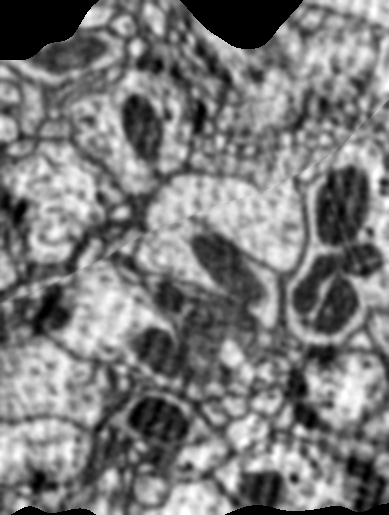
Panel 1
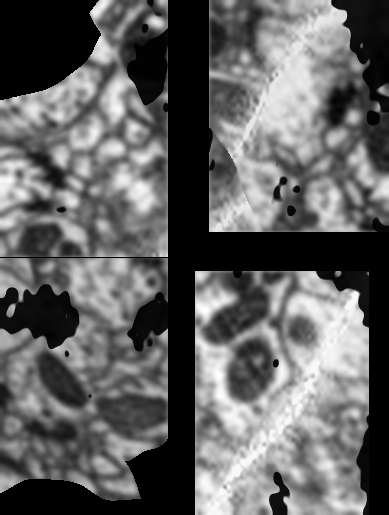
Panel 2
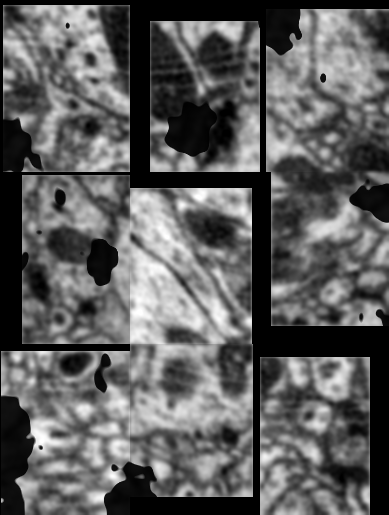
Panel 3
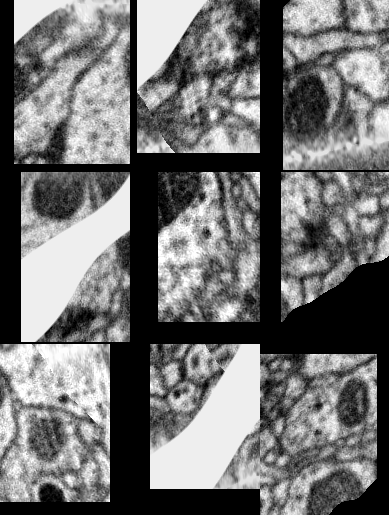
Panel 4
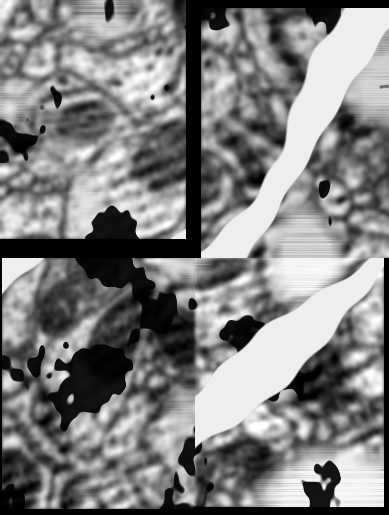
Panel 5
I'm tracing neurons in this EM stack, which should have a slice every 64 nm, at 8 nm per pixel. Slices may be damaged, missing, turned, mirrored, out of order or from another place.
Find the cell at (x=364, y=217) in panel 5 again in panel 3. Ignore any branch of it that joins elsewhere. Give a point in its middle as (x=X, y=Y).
(x=387, y=253)

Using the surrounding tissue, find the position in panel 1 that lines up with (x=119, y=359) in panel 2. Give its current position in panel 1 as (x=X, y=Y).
(x=60, y=113)

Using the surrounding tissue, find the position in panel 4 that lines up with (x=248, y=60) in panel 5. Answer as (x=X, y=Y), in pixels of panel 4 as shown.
(x=217, y=113)

